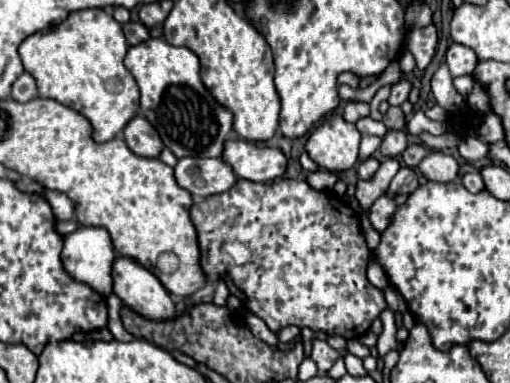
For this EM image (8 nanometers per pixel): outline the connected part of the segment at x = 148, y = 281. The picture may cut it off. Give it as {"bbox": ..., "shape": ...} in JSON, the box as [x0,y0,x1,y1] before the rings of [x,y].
{"bbox":[112,258,176,320],"shape":[[[116,258],[112,268],[114,294],[136,314],[148,320],[174,320],[176,306],[160,280],[130,258]]]}

